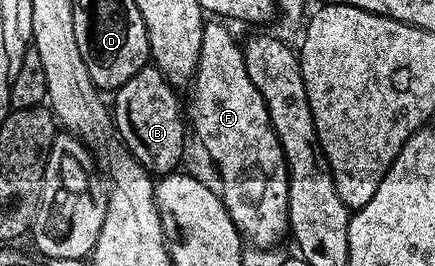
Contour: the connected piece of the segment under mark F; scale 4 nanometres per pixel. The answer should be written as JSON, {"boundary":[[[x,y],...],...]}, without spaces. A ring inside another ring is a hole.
{"boundary":[[[206,22],[202,26],[202,45],[200,46],[200,58],[198,59],[198,68],[194,71],[194,79],[192,81],[192,89],[194,88],[194,105],[191,108],[188,108],[188,120],[192,125],[192,132],[198,135],[198,140],[202,143],[202,148],[204,151],[210,155],[210,160],[212,163],[218,167],[218,176],[222,179],[222,188],[220,187],[220,195],[222,202],[226,207],[228,214],[235,227],[238,228],[238,231],[242,233],[243,237],[247,241],[250,240],[255,249],[258,250],[270,250],[275,246],[278,246],[278,243],[282,239],[287,239],[288,229],[290,227],[290,175],[286,173],[286,159],[282,153],[282,147],[280,142],[276,138],[274,133],[274,127],[270,125],[270,115],[266,109],[266,103],[264,98],[260,94],[260,90],[256,90],[256,86],[252,86],[252,82],[248,78],[246,73],[246,67],[242,61],[242,49],[236,43],[234,45],[234,36],[225,28],[227,25],[222,22]]]}

